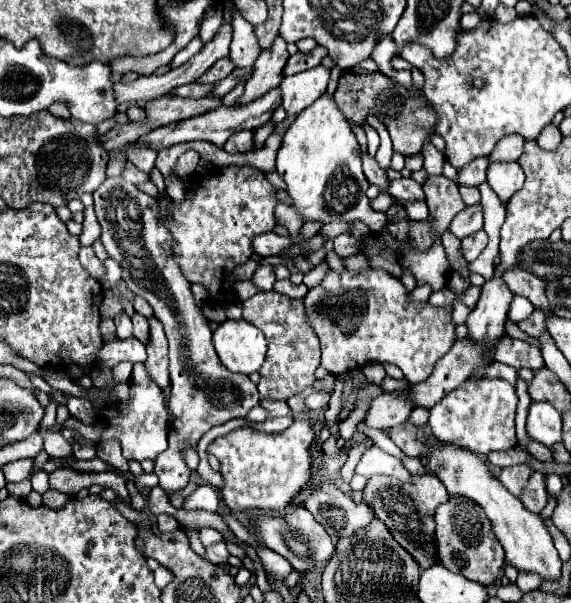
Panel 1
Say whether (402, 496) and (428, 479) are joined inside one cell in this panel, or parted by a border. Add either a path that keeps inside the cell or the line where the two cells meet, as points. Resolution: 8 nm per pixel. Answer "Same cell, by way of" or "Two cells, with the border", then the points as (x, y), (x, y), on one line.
Same cell, by way of (416, 490)

